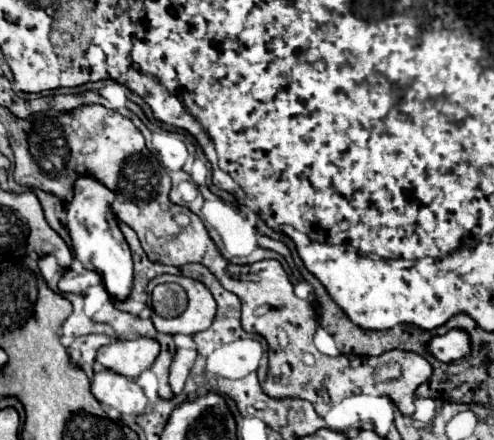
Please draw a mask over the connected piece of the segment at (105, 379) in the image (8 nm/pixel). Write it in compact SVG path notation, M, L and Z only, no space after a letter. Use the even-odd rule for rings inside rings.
M106 369L94 373L92 395L100 401L102 407L114 409L120 415L142 415L148 403L136 381L118 377L118 373L106 373Z

